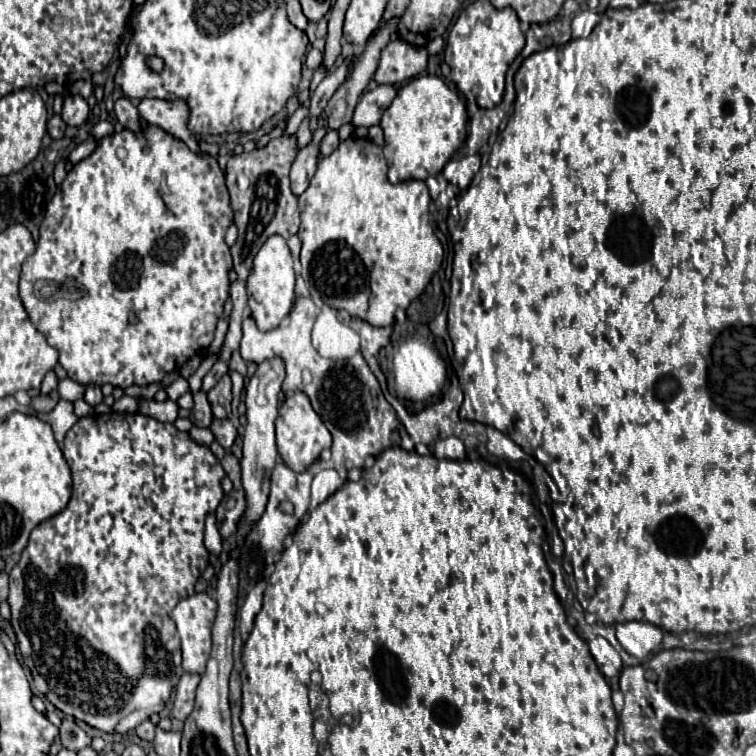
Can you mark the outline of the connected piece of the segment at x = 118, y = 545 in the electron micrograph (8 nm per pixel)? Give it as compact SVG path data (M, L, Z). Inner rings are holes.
M107 413L107 415L91 415L79 417L79 421L67 431L63 441L63 455L73 473L73 495L69 505L57 513L55 517L43 521L31 531L29 543L23 549L19 563L9 573L9 605L11 605L11 625L15 629L19 649L23 655L23 663L31 669L35 689L41 691L59 711L73 715L87 725L101 729L105 733L125 733L133 727L121 727L121 723L133 711L139 711L143 717L151 713L159 713L165 703L171 699L171 691L183 675L181 667L181 643L175 623L169 619L169 611L185 597L191 597L195 581L205 571L209 559L209 551L203 545L203 527L207 513L213 513L223 499L221 479L225 471L219 459L211 453L207 445L199 445L191 439L189 433L177 431L173 423L161 423L149 415L141 413Z

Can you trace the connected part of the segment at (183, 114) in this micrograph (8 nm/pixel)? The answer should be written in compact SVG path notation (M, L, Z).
M141 99L139 103L139 115L151 123L159 125L167 133L179 137L183 143L187 143L193 151L199 151L199 143L193 137L193 133L187 127L189 121L189 109L183 99L165 101L165 99Z

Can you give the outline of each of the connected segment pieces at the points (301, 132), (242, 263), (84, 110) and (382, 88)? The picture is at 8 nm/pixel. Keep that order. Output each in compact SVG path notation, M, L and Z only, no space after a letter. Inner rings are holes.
M305 117L297 129L297 137L299 137L299 149L303 145L307 145L307 141L311 141L311 119Z
M285 135L279 139L271 139L265 147L233 155L227 161L227 189L231 195L231 207L235 213L235 225L239 229L237 243L231 247L233 253L233 269L237 273L237 279L231 283L231 301L233 301L233 313L229 319L229 329L225 335L225 343L219 351L219 357L211 371L203 377L203 391L213 389L213 385L227 373L229 369L229 359L235 349L239 349L241 343L241 317L243 309L247 307L247 293L245 293L245 281L249 277L253 257L261 249L261 245L271 237L271 235L281 235L289 239L299 231L299 209L297 209L297 195L291 191L291 181L289 181L289 169L291 163L297 155L297 137L295 135ZM285 185L285 197L279 197L283 193Z
M81 95L65 97L61 117L63 117L63 121L67 125L79 127L79 125L83 125L87 121L87 115L89 115L89 107L87 107L87 101Z
M379 85L375 87L377 91L367 91L361 95L355 113L353 113L353 125L355 127L371 127L371 125L379 125L381 115L383 115L383 107L387 109L387 105L395 99L397 89L393 85Z

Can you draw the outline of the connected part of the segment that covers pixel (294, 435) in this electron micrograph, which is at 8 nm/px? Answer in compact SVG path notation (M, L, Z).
M297 391L285 399L285 403L279 409L275 429L277 429L277 451L279 451L281 459L285 461L285 465L297 473L303 473L313 461L319 459L319 453L323 449L331 447L331 435L329 435L327 427L323 425L319 415L313 411L309 397L301 391Z

